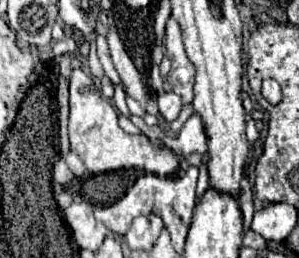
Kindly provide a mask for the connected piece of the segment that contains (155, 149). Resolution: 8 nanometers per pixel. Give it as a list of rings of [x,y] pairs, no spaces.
[[[74,68],[70,76],[70,148],[76,152],[84,166],[92,174],[120,170],[120,168],[140,168],[156,176],[176,174],[180,168],[180,156],[172,148],[158,146],[144,134],[128,134],[118,126],[118,110],[100,98],[94,82],[82,68]]]

